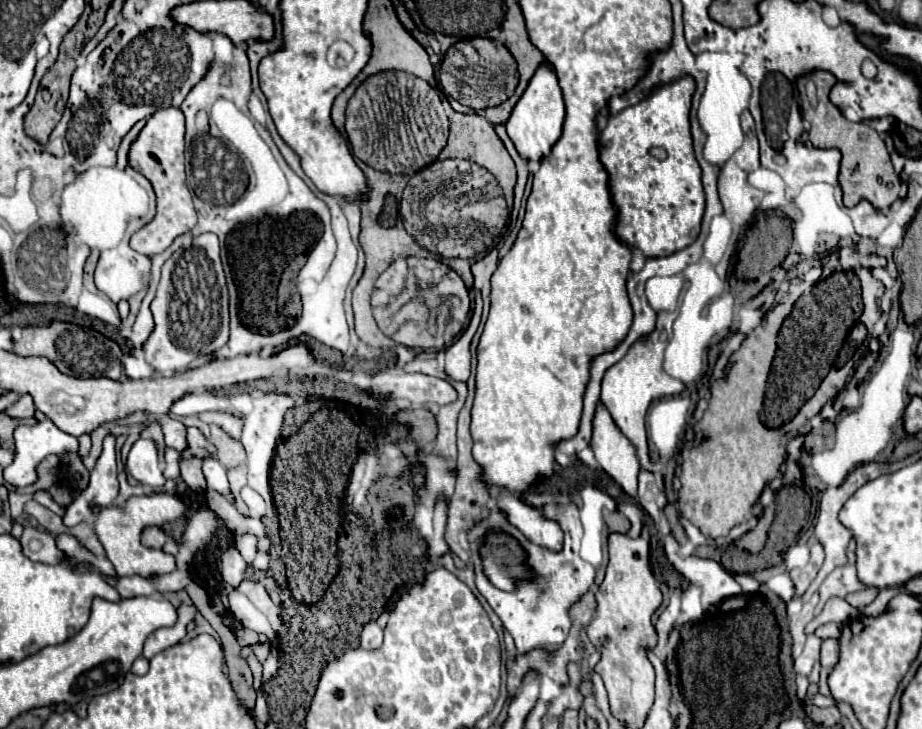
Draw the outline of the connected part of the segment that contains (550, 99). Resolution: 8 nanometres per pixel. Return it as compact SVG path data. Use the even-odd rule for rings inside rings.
M539 67L529 87L525 89L523 97L517 101L505 127L521 159L539 163L543 157L549 155L551 147L559 141L563 131L563 119L565 119L565 103L563 103L563 93L557 83L557 77L549 67Z

